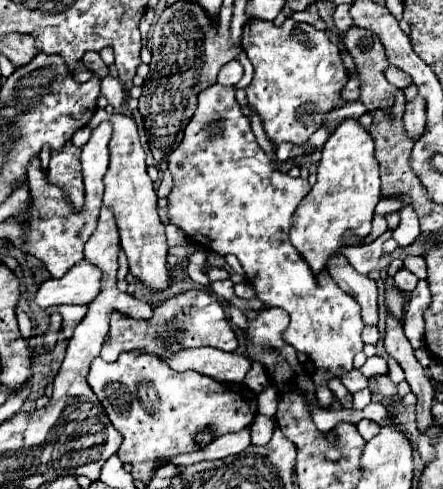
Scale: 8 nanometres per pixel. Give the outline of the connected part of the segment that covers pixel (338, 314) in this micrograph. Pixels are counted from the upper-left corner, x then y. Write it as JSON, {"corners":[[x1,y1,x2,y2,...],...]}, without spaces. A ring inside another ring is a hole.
{"corners":[[220,84,202,90,202,94,198,96,198,106,194,118,186,126,184,140,178,150,168,156,168,170,174,178,174,186,168,194,170,224,184,230,190,240,196,240,202,248,210,252,216,252,220,256,234,254,244,268,246,282,254,288,264,308,278,306,290,314,290,326,282,334,282,340,314,362,316,374,312,382,316,386,316,400,322,408,330,408,330,404,334,402,334,394,328,388,328,378,340,378,344,372,352,370,352,358,364,346,360,338,364,322,358,302,346,292,342,292,336,282,332,282,330,274,322,272,316,278,310,272,308,264,302,260,302,256,296,252,296,248,290,244,288,228,298,204,310,192,308,180,286,176,276,166,272,166,272,160,266,156,266,152,258,146,254,138,250,120,244,118,236,102,234,88,226,88]]}

